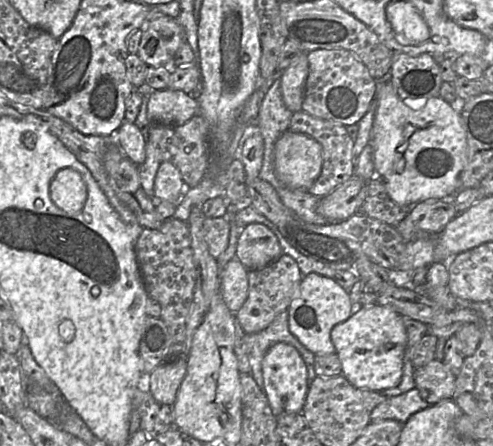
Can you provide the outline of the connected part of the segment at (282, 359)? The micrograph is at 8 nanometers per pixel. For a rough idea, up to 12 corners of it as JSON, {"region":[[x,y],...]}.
{"region":[[287,343],[262,361],[273,413],[302,413],[309,390],[305,361]]}

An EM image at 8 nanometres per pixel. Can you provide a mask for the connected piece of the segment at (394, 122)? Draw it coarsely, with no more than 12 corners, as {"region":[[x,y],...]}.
{"region":[[378,81],[375,177],[406,206],[455,200],[468,150],[440,96]]}

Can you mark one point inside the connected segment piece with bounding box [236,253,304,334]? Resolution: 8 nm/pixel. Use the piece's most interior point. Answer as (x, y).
(271, 289)

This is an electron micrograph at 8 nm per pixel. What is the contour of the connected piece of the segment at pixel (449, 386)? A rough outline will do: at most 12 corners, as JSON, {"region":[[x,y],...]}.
{"region":[[433,359],[414,370],[430,405],[454,396],[457,375]]}

